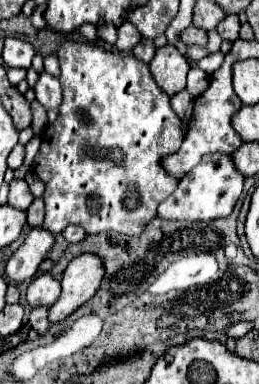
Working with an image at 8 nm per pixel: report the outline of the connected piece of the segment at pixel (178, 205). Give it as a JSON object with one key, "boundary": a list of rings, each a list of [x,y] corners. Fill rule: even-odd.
{"boundary":[[[209,154],[199,162],[191,174],[183,176],[177,190],[159,204],[159,218],[167,220],[189,220],[189,222],[209,222],[215,218],[225,218],[231,214],[235,202],[243,192],[243,176],[235,170],[231,156]]]}

